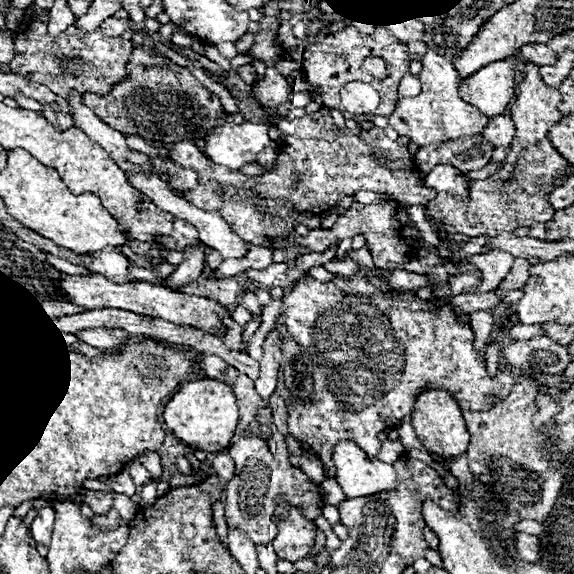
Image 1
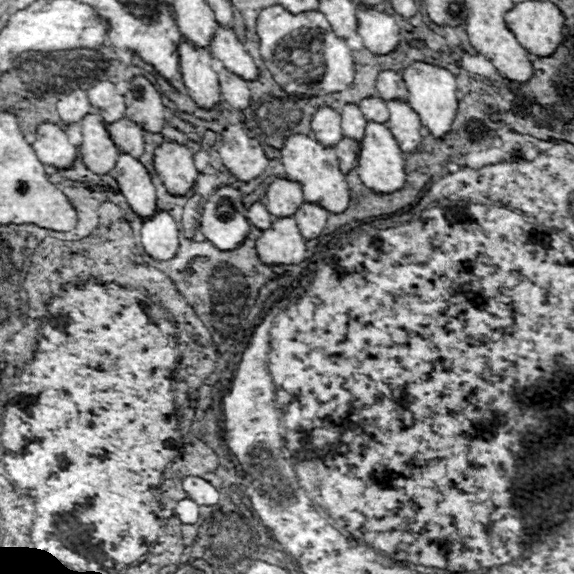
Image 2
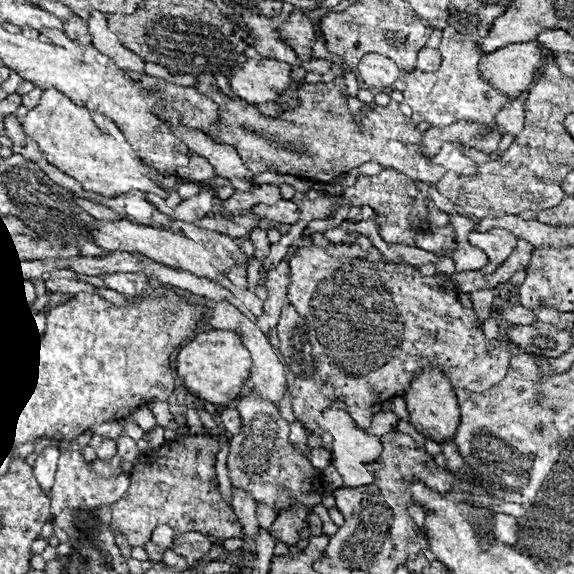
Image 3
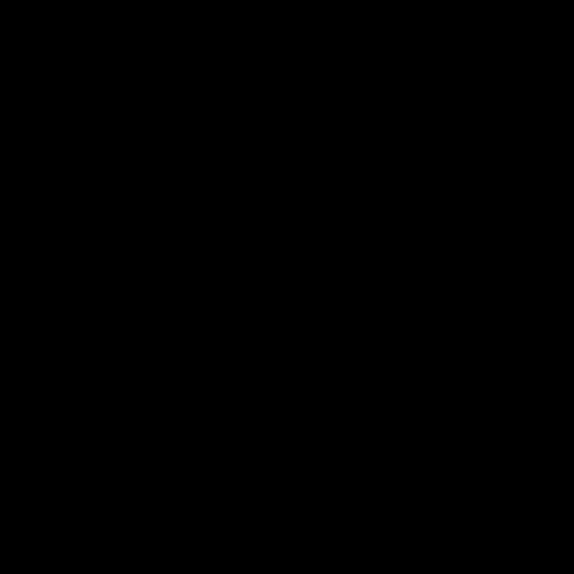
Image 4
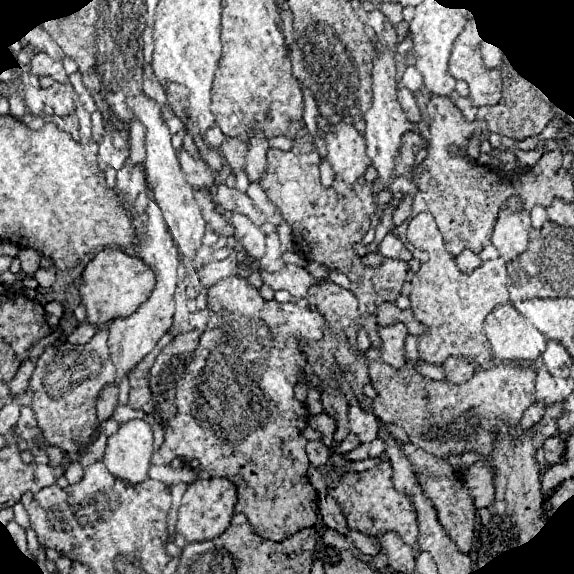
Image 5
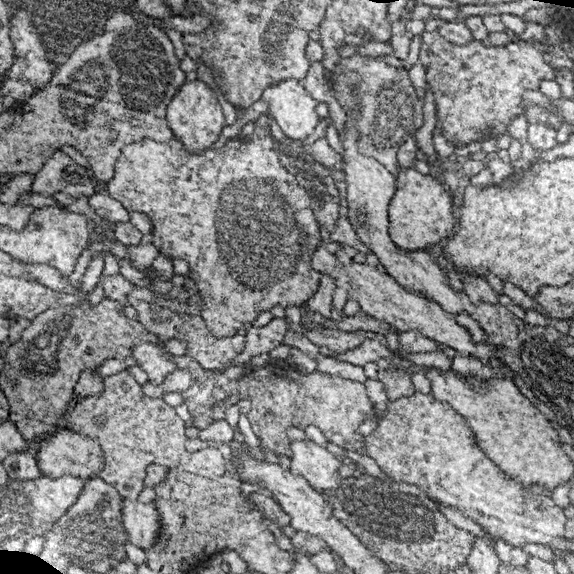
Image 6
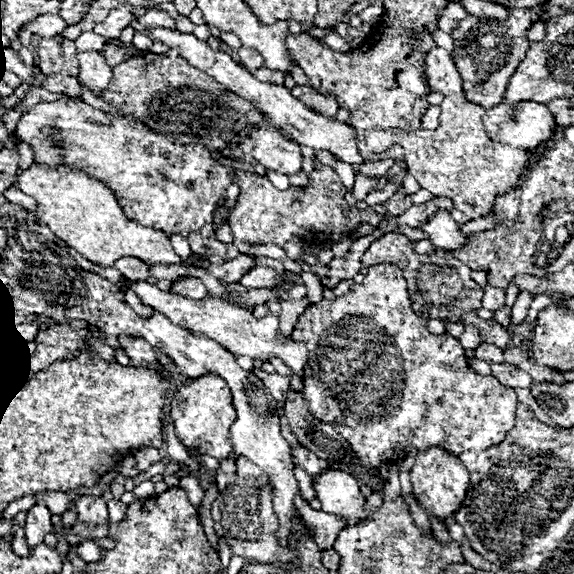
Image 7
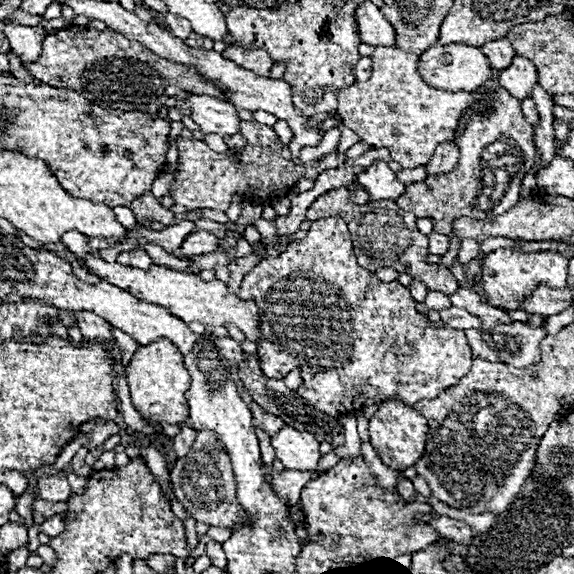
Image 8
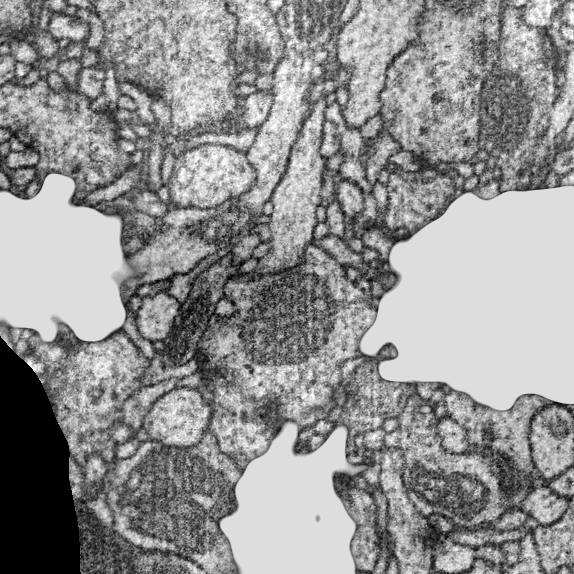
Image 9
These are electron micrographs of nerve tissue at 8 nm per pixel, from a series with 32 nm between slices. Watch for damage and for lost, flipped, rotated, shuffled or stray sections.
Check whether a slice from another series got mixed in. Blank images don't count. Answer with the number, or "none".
2

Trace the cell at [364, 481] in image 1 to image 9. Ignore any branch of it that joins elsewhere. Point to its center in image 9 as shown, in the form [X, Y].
[154, 318]

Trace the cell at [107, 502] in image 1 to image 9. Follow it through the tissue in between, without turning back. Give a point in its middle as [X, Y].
[90, 85]

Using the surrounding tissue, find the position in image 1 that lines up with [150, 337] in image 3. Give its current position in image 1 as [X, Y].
[137, 391]

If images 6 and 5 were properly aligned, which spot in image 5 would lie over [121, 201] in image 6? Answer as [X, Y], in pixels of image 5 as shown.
[317, 504]

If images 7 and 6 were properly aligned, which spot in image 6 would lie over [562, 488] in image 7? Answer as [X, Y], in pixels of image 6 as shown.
[75, 90]

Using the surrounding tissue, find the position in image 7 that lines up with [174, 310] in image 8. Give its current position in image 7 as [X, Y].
[225, 344]

